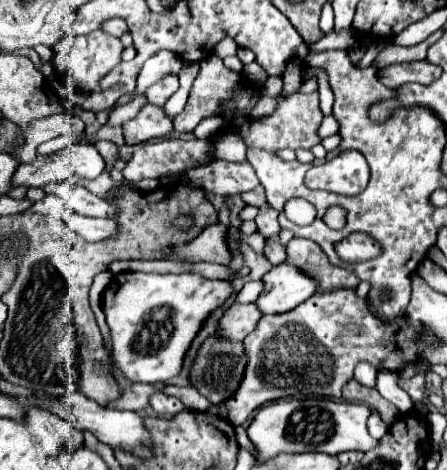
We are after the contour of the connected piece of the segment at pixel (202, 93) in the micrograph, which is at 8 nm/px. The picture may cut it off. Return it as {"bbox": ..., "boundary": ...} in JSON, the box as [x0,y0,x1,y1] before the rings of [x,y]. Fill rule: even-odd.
{"bbox":[174,54,242,132],"boundary":[[[210,54],[208,58],[204,58],[200,62],[200,72],[198,72],[194,84],[192,84],[192,90],[190,90],[190,96],[188,96],[188,104],[186,104],[184,112],[174,118],[174,130],[176,132],[192,132],[194,126],[202,118],[212,116],[212,114],[220,114],[220,104],[232,96],[232,92],[234,92],[232,88],[236,88],[236,84],[240,80],[242,80],[242,74],[230,72],[228,68],[224,68],[222,58],[218,58],[216,54]]]}

